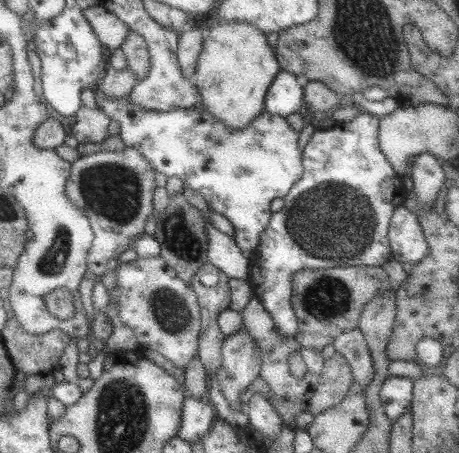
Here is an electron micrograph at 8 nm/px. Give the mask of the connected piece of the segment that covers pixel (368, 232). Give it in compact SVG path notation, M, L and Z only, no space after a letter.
M359 110L357 117L347 122L336 122L330 129L314 129L310 140L302 148L302 176L282 199L282 208L272 212L268 224L259 234L254 257L249 257L248 282L254 296L270 314L275 330L281 336L295 337L297 320L291 307L291 276L302 269L341 266L382 266L391 259L387 230L393 210L402 206L407 193L401 176L397 175L377 141L379 119Z

